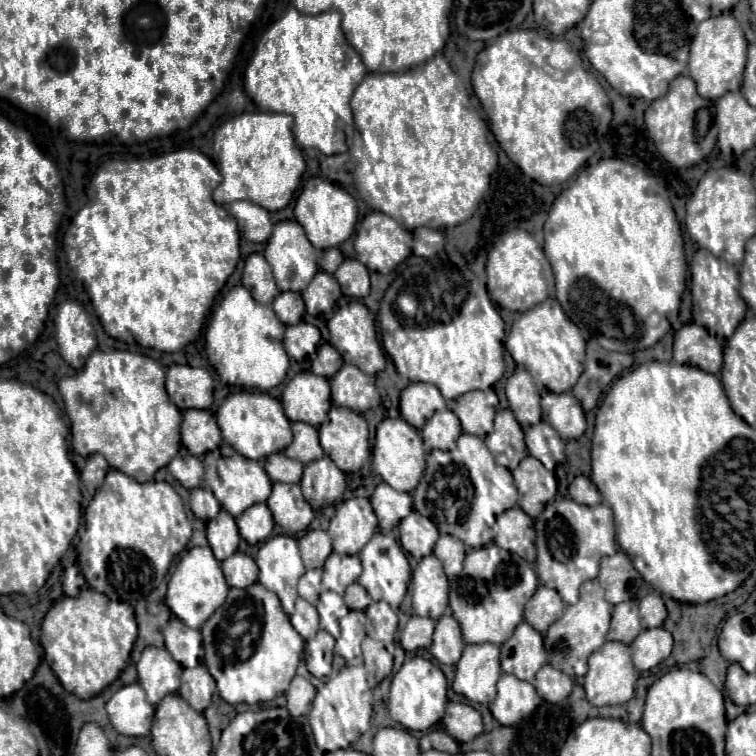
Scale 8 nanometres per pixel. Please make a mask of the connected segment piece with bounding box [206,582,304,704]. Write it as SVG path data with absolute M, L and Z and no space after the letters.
M258 582L248 588L248 594L252 598L258 598L262 602L262 606L264 606L264 626L262 626L260 640L258 640L258 644L254 648L254 654L248 660L240 660L240 662L230 664L230 662L222 662L222 658L216 656L216 650L206 652L208 670L212 672L212 676L216 680L220 696L228 704L268 702L272 698L276 698L278 694L282 694L288 688L292 676L296 674L296 668L300 664L302 650L304 650L304 638L292 628L288 616L280 608L278 596L274 592L268 592Z

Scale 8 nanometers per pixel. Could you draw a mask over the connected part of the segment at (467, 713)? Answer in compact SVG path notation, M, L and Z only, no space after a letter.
M448 702L442 726L454 740L470 742L482 734L482 716L468 704Z

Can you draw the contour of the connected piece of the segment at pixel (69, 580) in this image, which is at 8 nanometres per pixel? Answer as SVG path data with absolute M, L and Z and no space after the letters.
M72 565L64 570L62 588L64 594L70 597L77 597L80 590L86 588L86 580L80 574L77 565Z

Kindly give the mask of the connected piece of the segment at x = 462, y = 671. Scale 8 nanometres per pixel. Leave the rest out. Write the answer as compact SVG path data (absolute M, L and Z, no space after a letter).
M466 644L456 664L454 692L478 704L490 704L496 698L496 682L500 678L500 646Z

